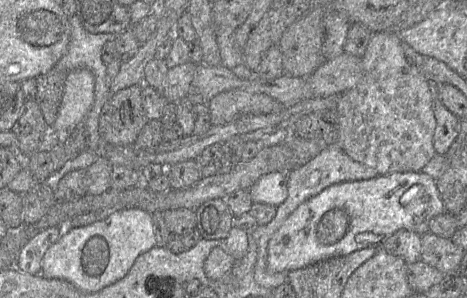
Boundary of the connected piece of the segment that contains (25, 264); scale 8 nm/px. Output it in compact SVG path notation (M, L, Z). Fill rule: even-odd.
M66 226L50 227L31 238L22 248L16 268L32 275L40 274L45 253L65 233L65 228Z

